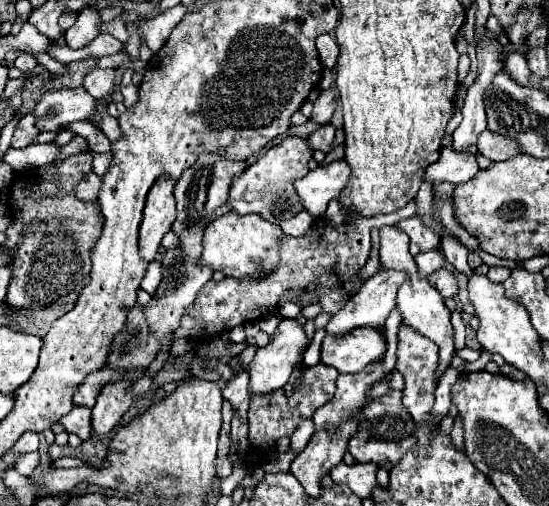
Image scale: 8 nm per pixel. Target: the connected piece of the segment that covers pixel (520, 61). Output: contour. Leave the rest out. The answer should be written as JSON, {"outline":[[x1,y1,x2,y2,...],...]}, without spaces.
{"outline":[[508,53,506,55,506,61,504,61,504,69,520,83,520,85,530,85,532,83,532,73,528,69,528,63,526,63,526,57,522,53]]}

